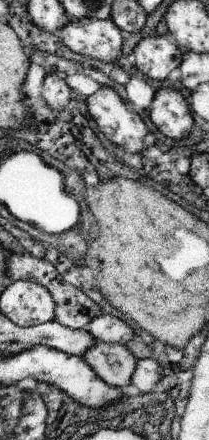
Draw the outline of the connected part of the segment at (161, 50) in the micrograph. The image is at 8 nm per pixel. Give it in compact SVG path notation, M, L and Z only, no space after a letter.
M164 36L142 38L134 46L132 54L136 58L136 70L142 72L142 76L158 82L164 82L174 68L182 66L184 60L182 50Z

